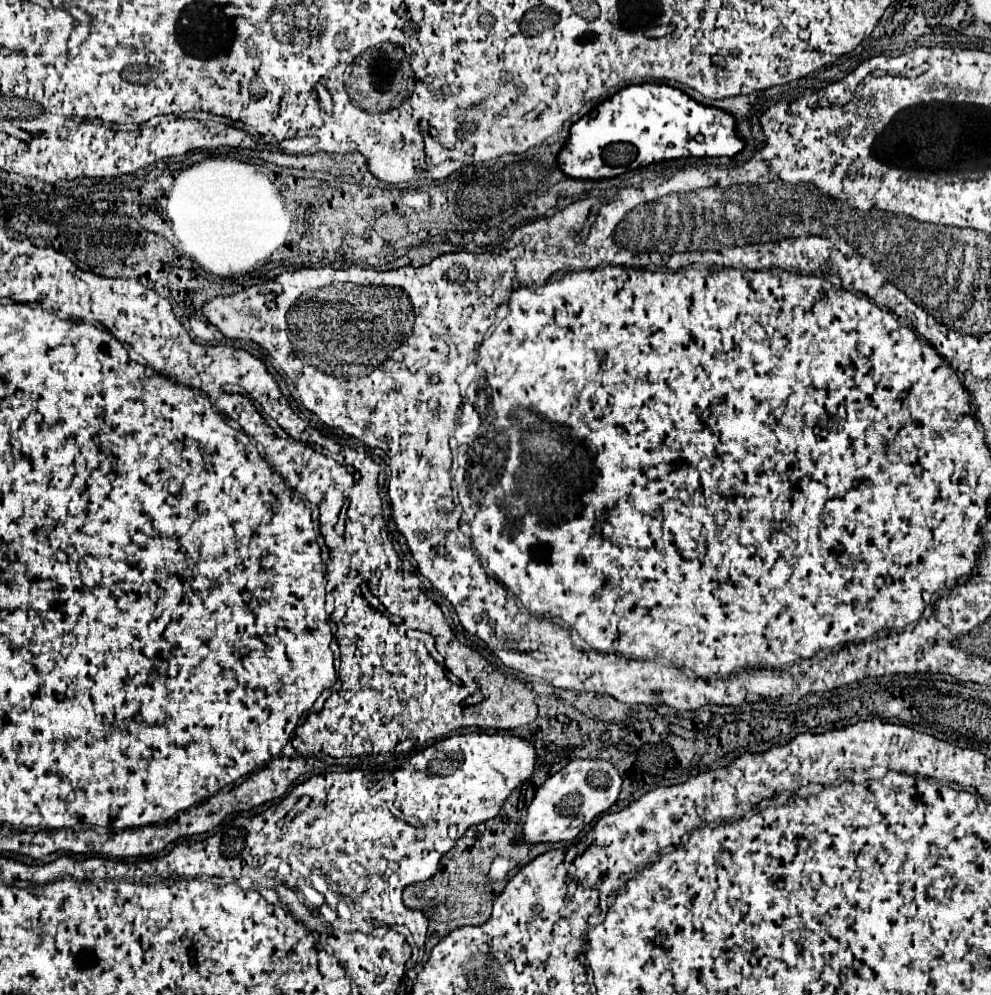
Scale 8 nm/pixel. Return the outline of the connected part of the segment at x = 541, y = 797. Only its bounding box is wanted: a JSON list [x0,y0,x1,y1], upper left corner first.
[521,760,621,844]

